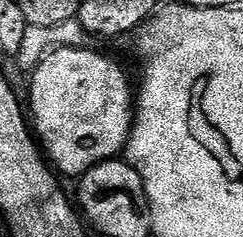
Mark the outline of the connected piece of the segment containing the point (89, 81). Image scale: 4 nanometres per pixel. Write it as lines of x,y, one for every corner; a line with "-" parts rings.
63,47
50,50
33,69
28,81
28,113
32,118
33,132
45,156
63,178
81,178
82,174
96,167
101,161
115,160
125,150
126,143
130,140
130,128
134,126
136,93
132,88
132,81
130,85
129,75
122,70
121,63
113,61
108,54
86,48

